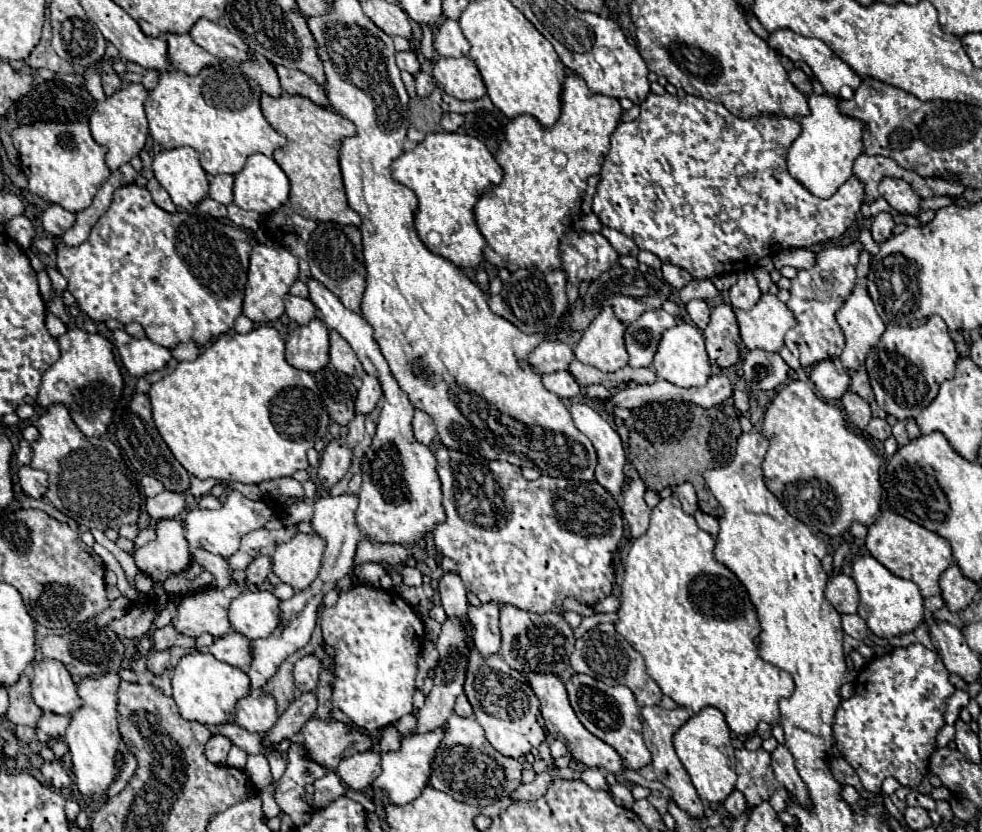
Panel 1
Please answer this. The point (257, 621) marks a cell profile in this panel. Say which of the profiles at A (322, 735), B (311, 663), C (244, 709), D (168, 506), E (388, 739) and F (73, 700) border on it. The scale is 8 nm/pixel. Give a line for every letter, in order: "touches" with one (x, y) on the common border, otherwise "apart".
A: apart
B: apart
C: apart
D: apart
E: apart
F: apart

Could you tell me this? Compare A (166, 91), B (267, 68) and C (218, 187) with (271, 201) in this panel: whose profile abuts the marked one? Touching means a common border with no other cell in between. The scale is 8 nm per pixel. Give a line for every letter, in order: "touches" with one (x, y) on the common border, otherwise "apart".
A: touches (249, 156)
B: apart
C: touches (232, 188)

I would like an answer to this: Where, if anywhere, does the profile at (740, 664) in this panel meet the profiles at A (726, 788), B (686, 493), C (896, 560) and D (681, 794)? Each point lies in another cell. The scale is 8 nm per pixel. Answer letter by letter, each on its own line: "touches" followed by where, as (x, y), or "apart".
A: touches (719, 710)
B: touches (681, 505)
C: apart
D: touches (688, 708)

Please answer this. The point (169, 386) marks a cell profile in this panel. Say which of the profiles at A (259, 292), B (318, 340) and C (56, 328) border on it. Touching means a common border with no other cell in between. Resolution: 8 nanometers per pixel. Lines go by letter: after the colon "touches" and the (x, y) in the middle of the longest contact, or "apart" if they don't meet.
A: touches (264, 323)
B: touches (291, 364)
C: apart

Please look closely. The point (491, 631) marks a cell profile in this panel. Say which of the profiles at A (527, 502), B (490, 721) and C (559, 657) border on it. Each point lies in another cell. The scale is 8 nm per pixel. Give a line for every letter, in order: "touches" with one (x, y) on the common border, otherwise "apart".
A: touches (491, 602)
B: touches (480, 654)
C: touches (499, 629)

